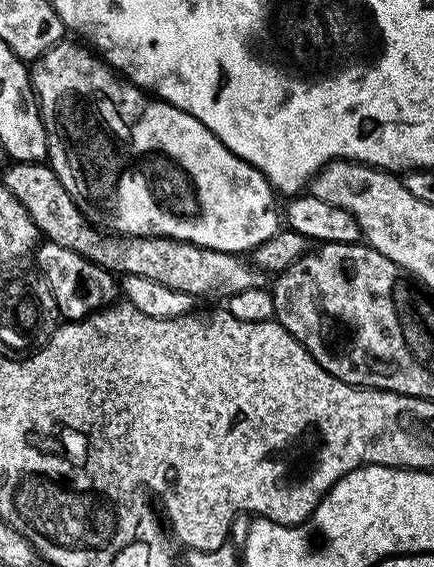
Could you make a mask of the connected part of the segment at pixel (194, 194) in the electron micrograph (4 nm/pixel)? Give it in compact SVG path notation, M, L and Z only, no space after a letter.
M64 38L30 65L31 87L35 89L35 99L39 101L39 113L47 135L47 160L51 168L61 178L61 186L75 200L87 219L100 229L121 236L164 236L174 240L184 240L197 246L205 246L209 250L221 250L236 254L250 253L261 242L273 238L281 230L281 208L275 205L277 193L271 183L249 162L245 162L237 154L233 154L218 140L200 120L193 118L185 110L148 94L130 80L119 75L103 61L86 43Z

